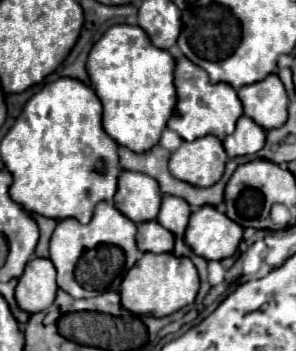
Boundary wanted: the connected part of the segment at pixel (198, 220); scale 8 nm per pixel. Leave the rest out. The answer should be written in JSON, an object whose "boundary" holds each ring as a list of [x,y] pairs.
{"boundary":[[[202,206],[192,212],[186,228],[186,244],[204,260],[222,260],[234,256],[242,240],[242,228],[214,206]]]}

